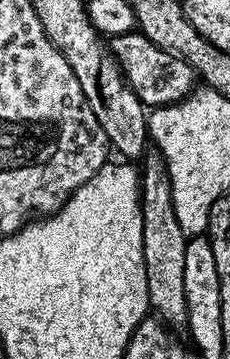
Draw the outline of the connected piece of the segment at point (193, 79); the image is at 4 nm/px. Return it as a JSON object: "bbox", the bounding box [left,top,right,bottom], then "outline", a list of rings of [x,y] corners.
{"bbox":[107,31,198,107],"outline":[[[139,31],[108,38],[107,44],[121,68],[125,83],[133,89],[135,96],[145,107],[179,103],[184,97],[188,97],[198,84],[197,73],[186,61],[155,47],[155,43],[151,43],[151,39],[147,39]]]}

